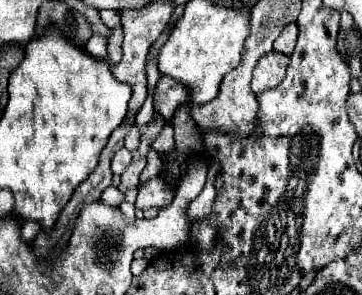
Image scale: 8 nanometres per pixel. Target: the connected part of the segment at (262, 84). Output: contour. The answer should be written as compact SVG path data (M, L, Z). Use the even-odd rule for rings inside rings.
M267 52L265 56L261 56L255 66L255 72L253 72L251 90L255 94L261 94L263 90L275 88L283 80L287 64L289 64L289 56L285 56L285 54Z

